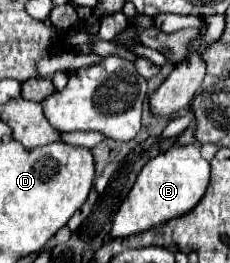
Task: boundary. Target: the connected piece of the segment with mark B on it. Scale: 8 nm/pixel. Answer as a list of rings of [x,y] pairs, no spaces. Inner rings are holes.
[[[199,144],[173,146],[165,154],[149,160],[139,172],[133,188],[123,198],[109,232],[111,238],[129,238],[145,230],[157,228],[173,218],[179,218],[193,210],[203,198],[209,184],[209,162],[201,156]]]

